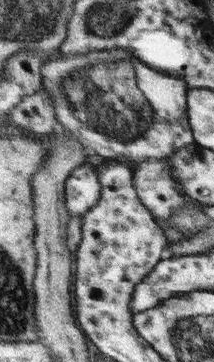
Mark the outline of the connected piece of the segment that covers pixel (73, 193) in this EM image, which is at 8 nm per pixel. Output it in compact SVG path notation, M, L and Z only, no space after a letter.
M95 164L82 166L68 180L68 210L72 217L86 216L99 205L103 187Z

